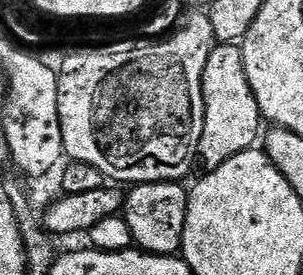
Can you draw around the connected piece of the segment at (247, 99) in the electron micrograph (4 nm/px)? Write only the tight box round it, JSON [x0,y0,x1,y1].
[198,44,264,172]

